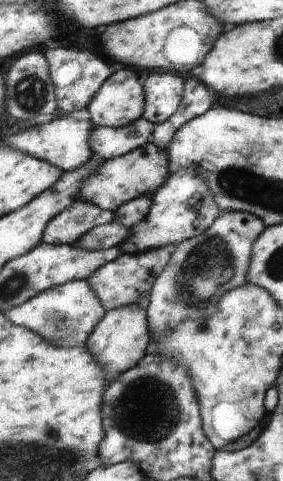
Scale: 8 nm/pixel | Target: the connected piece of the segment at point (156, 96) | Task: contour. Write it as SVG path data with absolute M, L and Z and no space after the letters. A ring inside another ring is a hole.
M162 71L151 72L144 82L145 104L142 118L152 125L165 122L182 101L185 77Z

